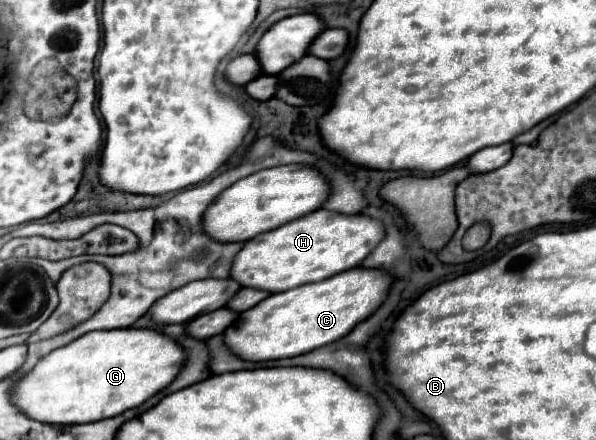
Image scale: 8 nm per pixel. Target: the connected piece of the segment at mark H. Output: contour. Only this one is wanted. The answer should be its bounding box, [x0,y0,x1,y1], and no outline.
[232,209,384,293]

